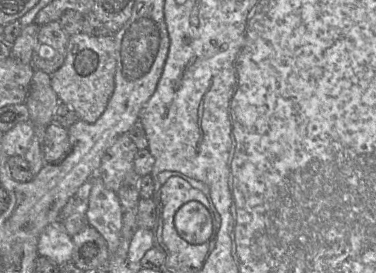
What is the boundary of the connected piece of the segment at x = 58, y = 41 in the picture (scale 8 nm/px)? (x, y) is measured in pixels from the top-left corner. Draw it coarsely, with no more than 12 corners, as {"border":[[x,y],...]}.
{"border":[[59,21],[40,26],[31,60],[49,75],[65,60],[69,37]]}

